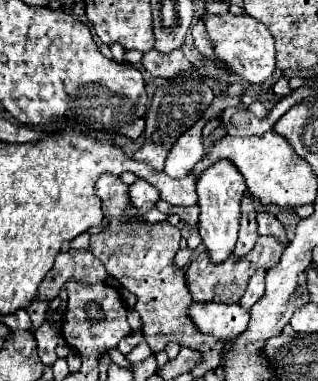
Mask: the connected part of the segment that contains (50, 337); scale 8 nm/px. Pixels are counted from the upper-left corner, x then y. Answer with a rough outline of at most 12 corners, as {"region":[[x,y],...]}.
{"region":[[44,323],[36,333],[38,355],[52,365],[62,335]]}

